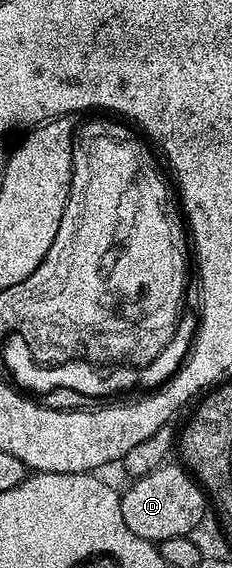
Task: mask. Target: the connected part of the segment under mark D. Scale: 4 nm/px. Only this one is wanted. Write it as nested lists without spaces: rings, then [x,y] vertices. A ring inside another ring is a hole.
[[[166,464],[155,468],[142,478],[132,479],[121,494],[123,520],[135,536],[154,544],[171,540],[171,536],[187,536],[195,524],[207,515],[207,499],[204,490],[197,485],[184,465]]]

